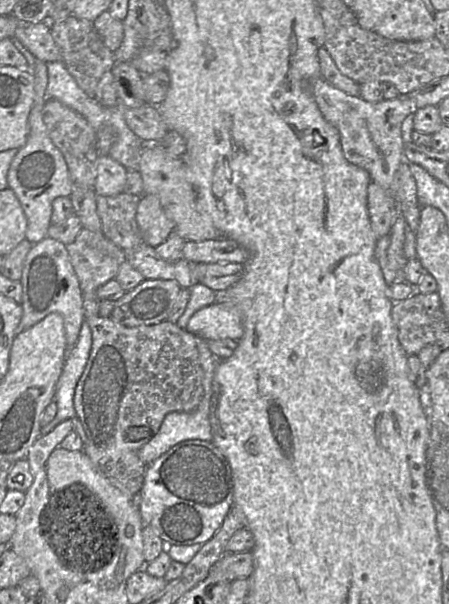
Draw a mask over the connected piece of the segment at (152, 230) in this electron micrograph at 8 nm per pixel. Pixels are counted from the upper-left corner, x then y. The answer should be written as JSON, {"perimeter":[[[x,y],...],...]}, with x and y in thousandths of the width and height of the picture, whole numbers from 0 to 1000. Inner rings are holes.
{"perimeter":[[[341,321],[312,326],[303,366],[318,402],[341,411],[367,401],[388,381],[385,368],[370,358],[354,328]]]}

